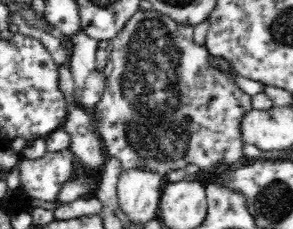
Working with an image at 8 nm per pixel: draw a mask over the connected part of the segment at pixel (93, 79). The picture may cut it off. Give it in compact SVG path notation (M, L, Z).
M81 30L69 34L69 38L72 48L66 65L74 83L74 99L90 110L101 99L106 86L104 76L98 72L95 63L99 49L97 40Z

